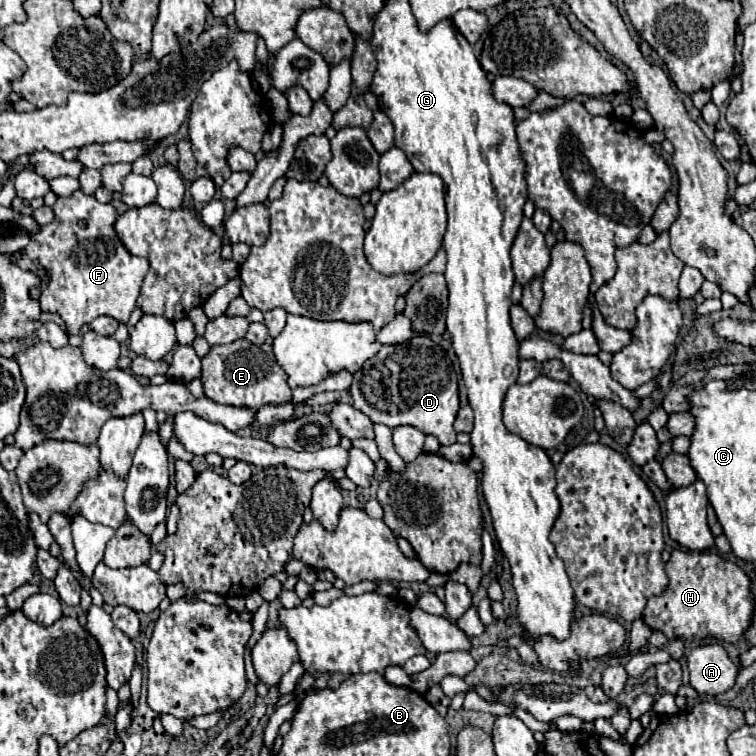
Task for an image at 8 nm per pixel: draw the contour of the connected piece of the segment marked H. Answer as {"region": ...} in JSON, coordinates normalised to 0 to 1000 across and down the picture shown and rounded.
{"region":[[[889,729],[881,745],[886,766],[884,782],[873,790],[860,790],[849,813],[852,824],[876,835],[884,845],[955,845],[974,851],[992,827],[997,798],[992,790],[992,766],[971,745],[947,731]]]}

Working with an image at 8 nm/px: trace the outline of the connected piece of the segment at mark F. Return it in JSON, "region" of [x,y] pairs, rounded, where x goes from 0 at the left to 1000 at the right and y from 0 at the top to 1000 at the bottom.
{"region":[[[101,253],[93,261],[77,261],[69,276],[69,295],[40,311],[40,321],[29,329],[29,337],[19,337],[19,348],[26,356],[48,361],[48,348],[53,348],[61,358],[56,369],[63,372],[63,380],[45,380],[42,385],[42,390],[50,390],[53,396],[56,414],[77,414],[90,443],[106,443],[108,430],[122,427],[132,417],[146,417],[159,427],[169,427],[190,364],[196,361],[196,343],[169,335],[161,324],[151,306],[156,287],[153,276],[146,269],[130,269],[108,253]]]}

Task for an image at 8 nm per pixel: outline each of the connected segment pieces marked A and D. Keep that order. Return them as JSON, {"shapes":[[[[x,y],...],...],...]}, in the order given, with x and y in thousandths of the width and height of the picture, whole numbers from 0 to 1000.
{"shapes":[[[[950,851],[926,853],[910,866],[913,906],[926,919],[960,917],[976,893],[976,882],[966,874],[960,858]]],[[[566,443],[548,446],[526,456],[508,456],[495,475],[487,475],[468,496],[463,509],[468,538],[489,552],[492,560],[511,565],[545,562],[563,575],[579,578],[582,589],[601,589],[603,570],[598,560],[608,541],[606,507],[595,475],[587,462],[577,456]]]]}

